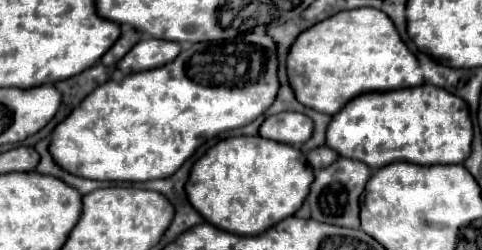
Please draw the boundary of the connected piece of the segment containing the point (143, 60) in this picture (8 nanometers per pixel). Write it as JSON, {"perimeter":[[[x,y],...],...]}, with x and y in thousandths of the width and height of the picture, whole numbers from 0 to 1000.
{"perimeter":[[[297,156],[243,252],[243,276],[255,300],[284,292],[297,276],[322,276],[330,260],[359,244],[371,212],[376,212],[371,172],[351,172],[334,156]]]}

